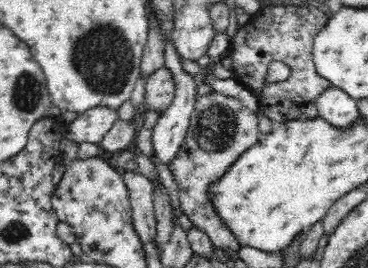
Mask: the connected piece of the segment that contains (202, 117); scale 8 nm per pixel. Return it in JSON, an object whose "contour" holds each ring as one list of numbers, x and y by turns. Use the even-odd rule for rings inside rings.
{"contour":[[213,90,195,102,187,137,169,169,178,183,183,214,202,229,218,249,239,252,242,246,215,208,211,200,211,185,218,183,231,165,248,149,262,142,265,136,259,129,258,115,244,107,241,100,235,97,227,97]]}

